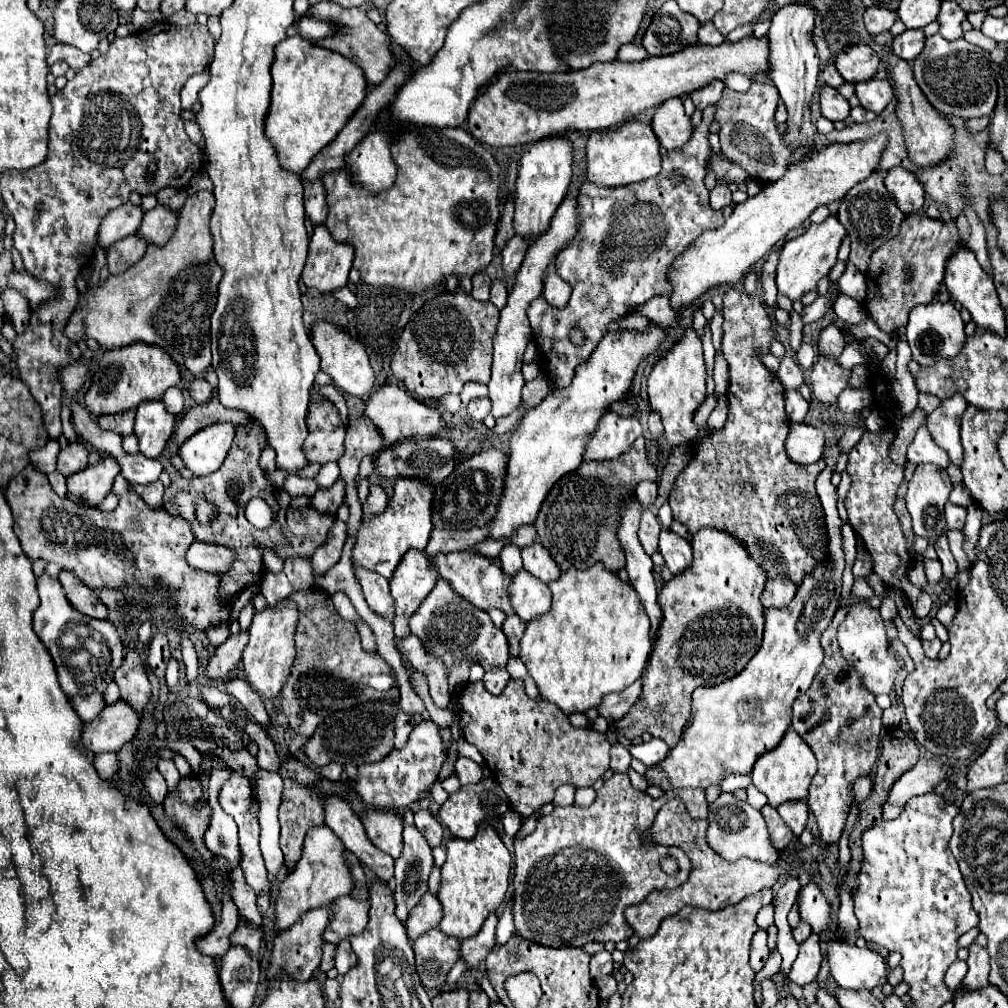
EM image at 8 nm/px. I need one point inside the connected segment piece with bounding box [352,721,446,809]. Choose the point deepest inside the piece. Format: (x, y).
(398, 780)

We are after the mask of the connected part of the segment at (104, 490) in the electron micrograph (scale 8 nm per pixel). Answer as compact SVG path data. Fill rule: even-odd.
M104 455L92 469L82 469L72 477L66 477L70 493L78 495L86 505L98 507L98 503L110 493L112 481L118 475L118 461L112 455Z

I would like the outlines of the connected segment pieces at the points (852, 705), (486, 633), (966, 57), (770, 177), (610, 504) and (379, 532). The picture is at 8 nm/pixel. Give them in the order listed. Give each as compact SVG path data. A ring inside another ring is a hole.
M840 607L822 633L824 647L824 663L810 685L810 689L794 701L792 727L794 731L808 743L812 753L818 759L818 773L810 783L808 805L816 817L820 839L826 845L838 843L846 817L850 813L850 805L854 801L854 781L862 775L870 775L878 749L880 749L880 727L882 727L882 709L868 689L862 685L860 675L854 667L844 661L838 641L836 629L844 621L848 607Z
M438 579L432 593L422 601L418 611L412 615L412 635L418 635L426 649L434 655L440 655L448 667L448 683L450 691L454 693L468 681L468 669L470 661L476 661L486 669L504 667L508 661L508 639L502 629L498 629L490 615L478 607L474 607L470 601L462 599L458 593L454 593L452 585L446 579Z
M940 33L926 37L922 53L912 63L914 79L926 99L944 115L956 115L964 119L976 119L990 115L998 99L996 69L998 65L990 59L990 53L968 43L966 39L946 41Z
M752 83L748 93L724 89L720 103L716 103L716 121L720 123L722 153L728 153L732 161L740 163L754 181L772 183L786 173L790 149L782 141L782 133L776 127L774 111L778 105L778 89L766 83Z
M638 437L634 445L622 455L622 459L584 461L580 469L564 475L554 483L540 507L534 525L540 543L550 551L552 559L562 571L588 569L594 563L604 563L608 571L616 571L626 565L624 549L616 537L620 525L618 505L622 501L622 495L634 495L636 485L644 479L656 481L658 473L646 461L644 437Z
M398 477L392 501L388 509L376 515L372 521L362 523L358 529L358 541L354 545L354 565L364 565L366 569L374 569L382 577L390 579L396 565L404 557L404 553L412 547L424 549L430 539L430 515L432 515L432 497L434 485L414 477Z

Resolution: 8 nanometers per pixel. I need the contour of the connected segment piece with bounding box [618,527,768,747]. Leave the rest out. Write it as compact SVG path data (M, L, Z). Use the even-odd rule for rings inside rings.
M702 527L692 537L692 549L694 563L684 573L672 577L658 595L664 621L660 623L660 637L656 637L646 671L642 673L642 699L626 713L624 719L618 721L618 735L630 741L650 733L652 737L660 737L668 741L670 747L674 747L680 741L680 735L690 717L692 691L700 685L720 685L722 681L738 675L752 659L752 655L756 655L762 643L764 607L760 603L760 595L764 581L768 579L766 571L750 557L746 547L736 541L736 537L714 527Z

